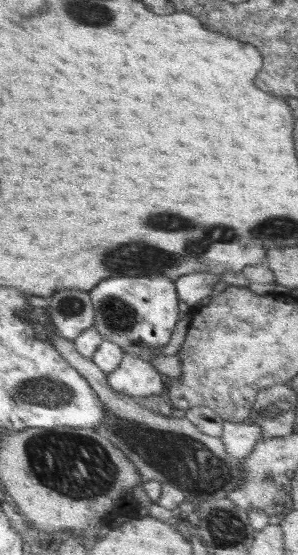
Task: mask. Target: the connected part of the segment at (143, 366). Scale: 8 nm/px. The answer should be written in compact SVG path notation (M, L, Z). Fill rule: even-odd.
M127 353L118 370L107 374L106 380L109 387L132 397L164 394L167 381L149 361Z

